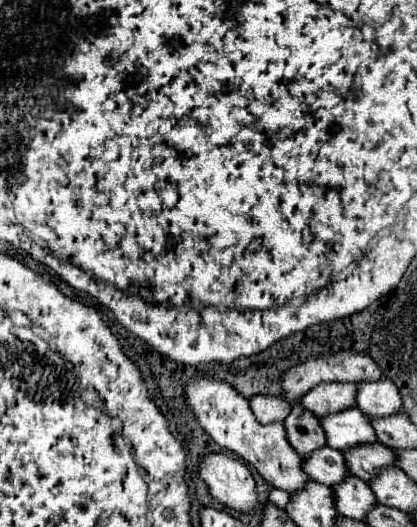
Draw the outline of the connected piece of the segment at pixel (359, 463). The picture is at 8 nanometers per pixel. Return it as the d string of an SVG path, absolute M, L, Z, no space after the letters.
M367 443L367 445L357 445L341 451L345 457L345 465L349 473L361 477L363 481L369 481L379 467L385 465L395 465L395 455L389 447L381 443Z

